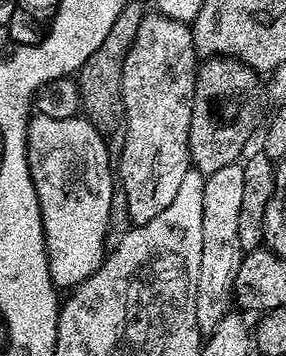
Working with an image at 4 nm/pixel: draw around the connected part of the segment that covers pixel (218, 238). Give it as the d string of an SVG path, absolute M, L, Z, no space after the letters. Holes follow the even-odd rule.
M236 162L206 177L203 226L201 228L201 270L197 278L197 326L200 333L210 334L229 311L237 270L245 255L239 241L241 198L245 194L242 163ZM228 303L228 304L227 304Z

